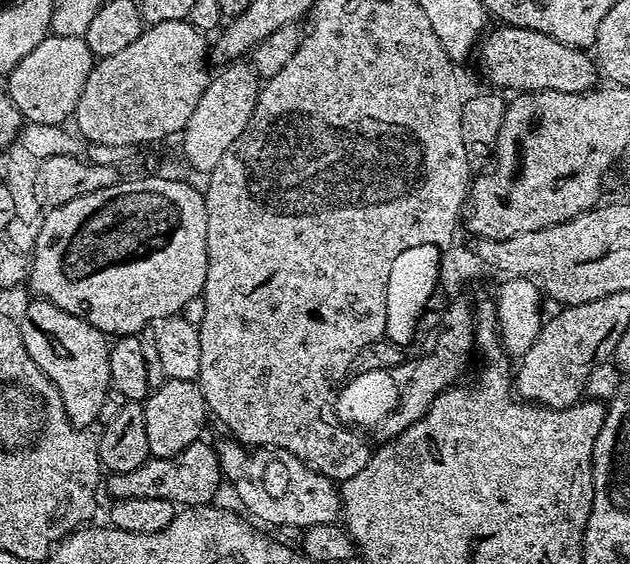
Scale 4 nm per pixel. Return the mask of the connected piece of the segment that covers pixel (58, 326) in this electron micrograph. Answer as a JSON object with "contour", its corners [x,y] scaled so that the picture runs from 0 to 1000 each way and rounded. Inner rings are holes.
{"contour":[[[71,532],[52,534],[43,539],[41,559],[32,564],[38,617],[44,617],[44,631],[57,638],[57,645],[73,661],[76,674],[86,677],[86,686],[95,695],[95,709],[102,716],[102,730],[111,750],[125,759],[148,757],[148,748],[154,750],[159,743],[159,723],[165,723],[165,702],[178,690],[171,652],[176,608],[170,594],[146,582],[146,574],[140,574],[127,560],[114,560],[89,546],[89,539]]]}

